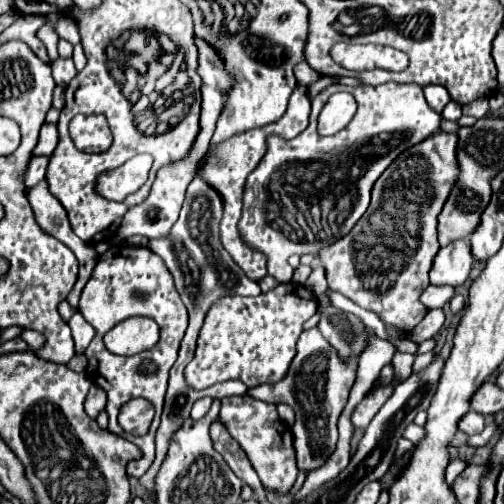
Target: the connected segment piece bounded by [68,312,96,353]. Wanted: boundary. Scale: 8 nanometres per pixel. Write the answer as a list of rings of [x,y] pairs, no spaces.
[[[75,312],[69,319],[68,324],[71,329],[74,343],[76,343],[76,353],[84,353],[86,347],[90,345],[90,341],[92,341],[94,335],[96,335],[94,327],[86,322],[80,312]]]

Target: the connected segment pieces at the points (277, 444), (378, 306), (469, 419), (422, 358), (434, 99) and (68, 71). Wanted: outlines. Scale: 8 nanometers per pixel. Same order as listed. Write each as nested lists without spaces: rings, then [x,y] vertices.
[[[250,395],[224,397],[222,409],[220,409],[220,421],[224,423],[228,433],[240,443],[240,447],[246,451],[264,487],[270,491],[278,491],[280,495],[288,493],[298,475],[296,451],[292,447],[292,435],[286,423],[276,413],[276,405],[256,401]]]
[[[438,131],[426,141],[400,153],[398,159],[374,183],[372,201],[368,211],[364,213],[364,219],[360,219],[360,223],[356,223],[356,227],[344,239],[320,251],[320,261],[326,267],[328,287],[332,291],[340,291],[356,305],[362,305],[364,309],[378,313],[384,323],[394,325],[404,333],[414,329],[418,321],[428,312],[428,309],[420,303],[420,295],[428,287],[428,271],[432,267],[432,259],[440,249],[436,239],[438,215],[460,173],[456,159],[456,145],[458,145],[456,133]]]
[[[470,411],[468,415],[464,415],[464,419],[460,421],[460,431],[464,431],[466,435],[476,435],[484,431],[484,417],[478,415],[476,411]]]
[[[428,351],[428,353],[420,353],[416,355],[414,359],[414,365],[412,365],[412,373],[418,373],[418,371],[424,371],[428,367],[428,363],[432,363],[432,359],[436,357],[434,351]]]
[[[428,85],[428,87],[424,87],[424,95],[426,95],[428,105],[430,105],[436,113],[442,113],[444,105],[450,101],[450,95],[448,95],[446,87],[440,87],[440,85]]]
[[[58,57],[58,59],[52,63],[52,75],[54,75],[56,85],[68,85],[68,83],[74,79],[74,75],[76,75],[74,61],[72,61],[72,59],[62,59],[62,57]]]

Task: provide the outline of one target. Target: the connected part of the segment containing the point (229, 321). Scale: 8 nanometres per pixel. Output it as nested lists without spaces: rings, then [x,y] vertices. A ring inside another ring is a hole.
[[[282,283],[256,299],[224,297],[206,313],[194,359],[186,367],[186,381],[192,389],[206,389],[214,383],[238,379],[246,387],[284,379],[296,355],[296,341],[302,325],[316,313],[318,299],[300,283]]]

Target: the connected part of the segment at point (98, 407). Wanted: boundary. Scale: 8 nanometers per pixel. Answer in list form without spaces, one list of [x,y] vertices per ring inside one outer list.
[[[92,385],[84,405],[86,405],[86,413],[90,415],[90,419],[96,419],[98,413],[106,407],[106,395],[104,395],[104,391],[100,391],[100,387]]]

